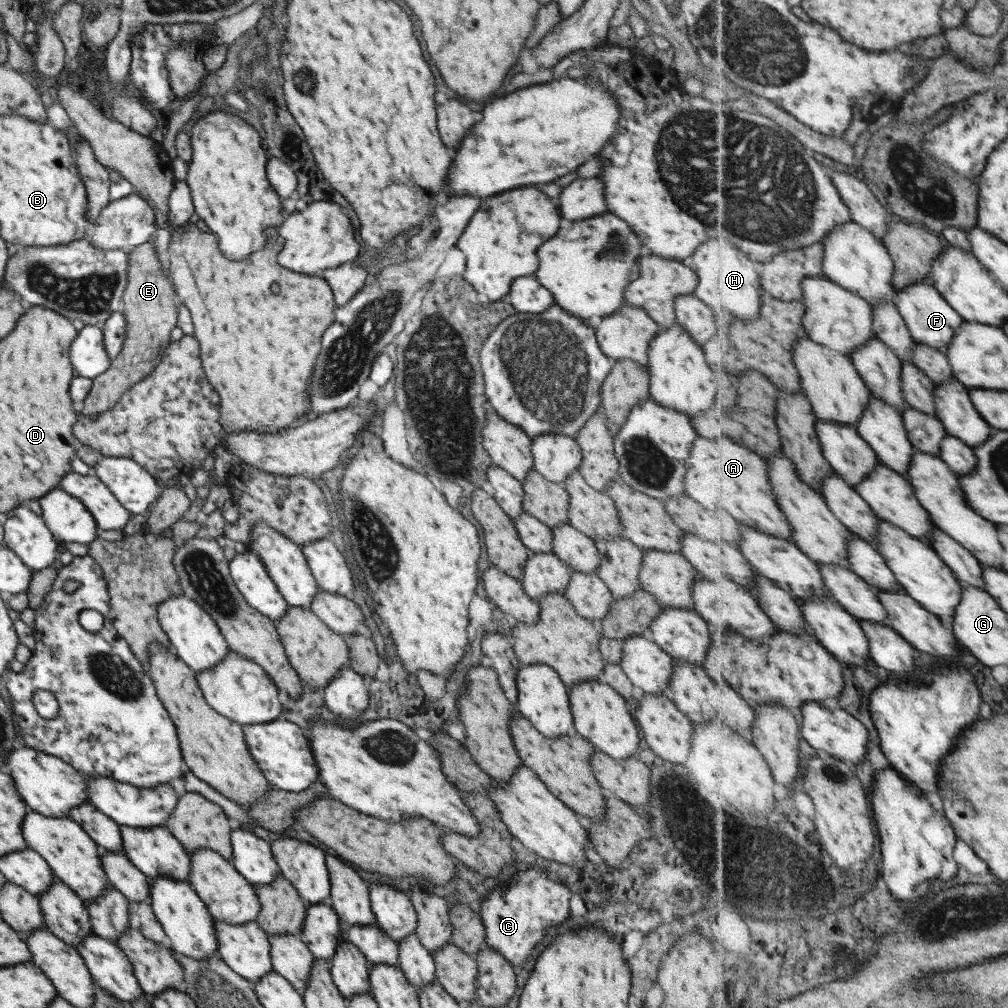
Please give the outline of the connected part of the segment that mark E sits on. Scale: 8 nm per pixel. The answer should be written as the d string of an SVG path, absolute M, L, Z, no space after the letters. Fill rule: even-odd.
M148 239L147 242L143 244L138 244L137 246L130 247L126 250L127 253L127 285L125 290L121 292L121 313L123 313L123 319L125 322L125 340L123 340L123 346L119 350L117 356L111 359L111 364L109 368L95 376L91 379L91 388L87 396L82 400L81 404L78 405L78 410L83 414L83 416L91 416L95 418L99 412L105 412L105 410L111 408L123 392L129 390L133 384L137 384L139 380L143 380L145 376L153 372L155 364L159 364L161 360L162 352L165 350L165 346L169 344L169 332L173 330L176 326L177 318L177 299L175 297L175 292L172 284L168 278L165 278L163 270L161 268L161 262L155 254L155 249L152 245L152 240Z

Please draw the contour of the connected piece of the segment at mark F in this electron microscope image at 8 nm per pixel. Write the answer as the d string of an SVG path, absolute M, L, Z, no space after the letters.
M923 278L907 289L899 290L895 302L916 341L947 353L947 348L962 327L964 318L951 306L950 301L943 295L939 296L939 293L931 280Z

